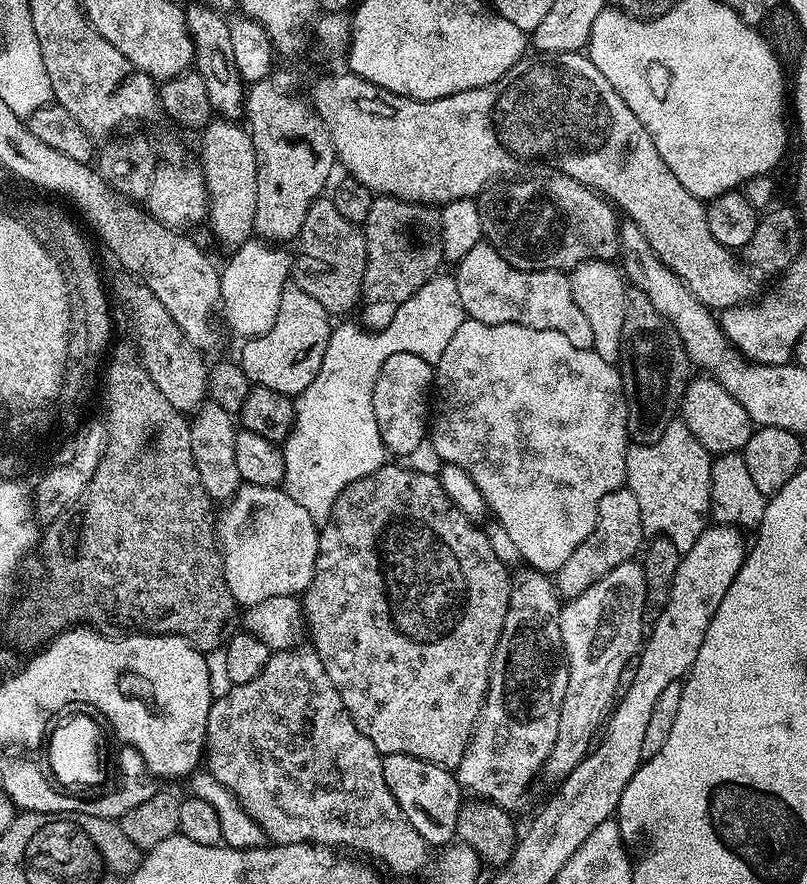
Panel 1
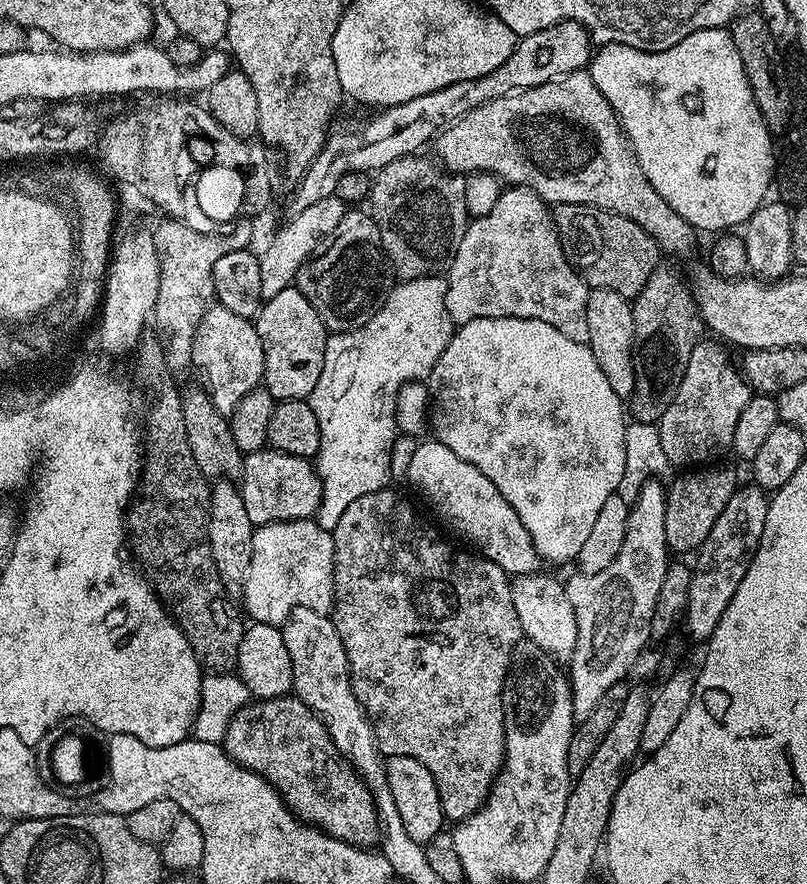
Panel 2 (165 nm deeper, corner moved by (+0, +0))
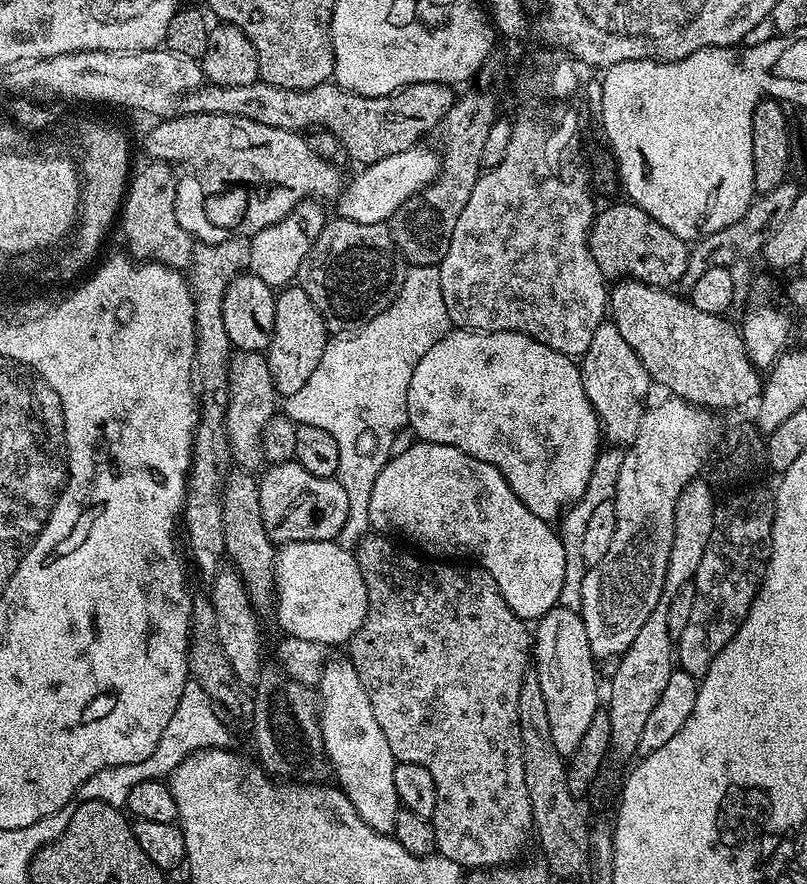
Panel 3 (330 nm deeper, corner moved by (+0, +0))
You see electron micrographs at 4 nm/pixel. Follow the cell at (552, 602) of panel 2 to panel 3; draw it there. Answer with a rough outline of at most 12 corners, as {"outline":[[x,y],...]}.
{"outline":[[574,608],[534,624],[554,750],[570,758],[602,704]]}

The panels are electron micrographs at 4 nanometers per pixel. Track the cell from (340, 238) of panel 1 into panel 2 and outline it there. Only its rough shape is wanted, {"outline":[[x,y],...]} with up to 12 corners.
{"outline":[[367,211],[342,222],[295,287],[332,334],[363,328],[390,287]]}

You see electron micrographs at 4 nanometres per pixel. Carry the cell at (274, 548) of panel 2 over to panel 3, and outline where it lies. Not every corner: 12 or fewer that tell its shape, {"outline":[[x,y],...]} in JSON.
{"outline":[[336,540],[276,553],[285,637],[347,645],[368,609],[355,555]]}

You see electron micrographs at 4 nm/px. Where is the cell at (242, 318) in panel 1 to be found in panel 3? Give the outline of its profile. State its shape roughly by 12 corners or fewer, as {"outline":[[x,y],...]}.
{"outline":[[416,144],[363,165],[339,219],[383,224],[442,171]]}

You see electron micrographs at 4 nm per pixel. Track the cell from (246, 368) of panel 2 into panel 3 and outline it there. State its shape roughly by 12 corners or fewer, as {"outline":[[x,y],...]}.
{"outline":[[233,351],[224,425],[237,469],[265,467],[278,393],[263,351]]}

